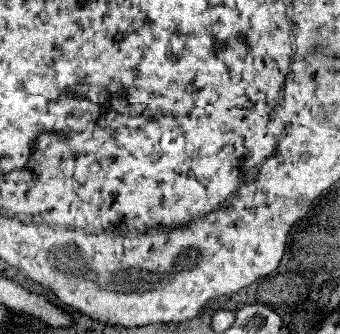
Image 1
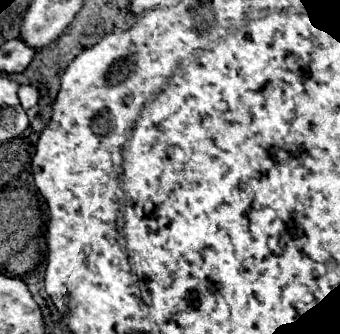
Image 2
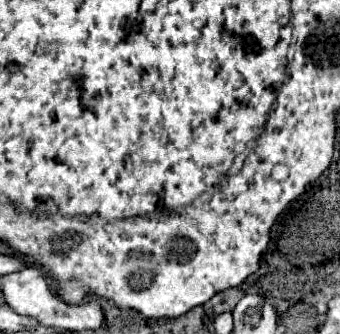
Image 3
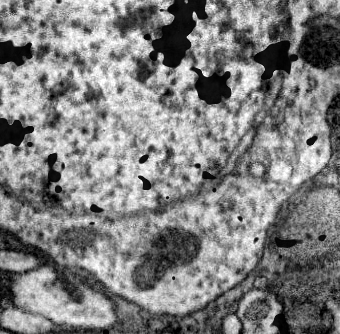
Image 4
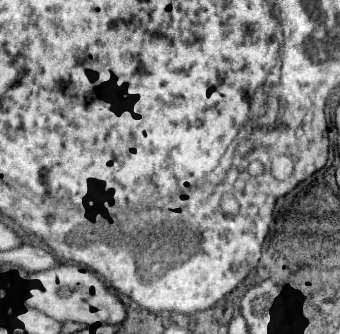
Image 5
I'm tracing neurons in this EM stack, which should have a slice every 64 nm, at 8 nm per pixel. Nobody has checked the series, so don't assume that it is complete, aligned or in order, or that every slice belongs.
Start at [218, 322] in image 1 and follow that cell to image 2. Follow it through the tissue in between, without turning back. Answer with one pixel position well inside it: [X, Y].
[27, 94]

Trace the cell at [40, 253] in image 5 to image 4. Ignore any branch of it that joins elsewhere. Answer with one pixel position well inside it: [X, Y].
[9, 261]

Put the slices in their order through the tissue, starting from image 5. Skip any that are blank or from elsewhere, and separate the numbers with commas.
5, 4, 3, 2, 1

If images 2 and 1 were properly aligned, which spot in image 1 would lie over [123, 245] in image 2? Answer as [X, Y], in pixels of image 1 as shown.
[279, 132]

